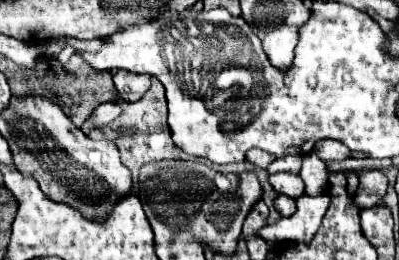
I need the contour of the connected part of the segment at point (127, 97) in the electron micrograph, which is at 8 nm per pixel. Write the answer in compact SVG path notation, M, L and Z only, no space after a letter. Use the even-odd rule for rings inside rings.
M125 70L115 72L113 82L117 86L119 98L125 102L137 102L151 86L151 76L149 74L127 74Z

